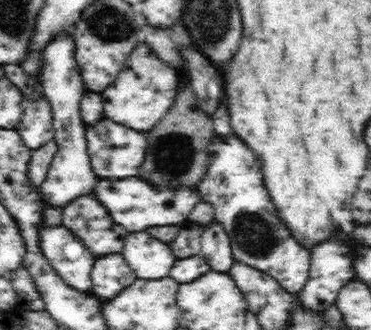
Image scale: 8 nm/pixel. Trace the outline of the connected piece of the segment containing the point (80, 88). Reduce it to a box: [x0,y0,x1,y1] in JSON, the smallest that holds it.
[40,28,98,208]

